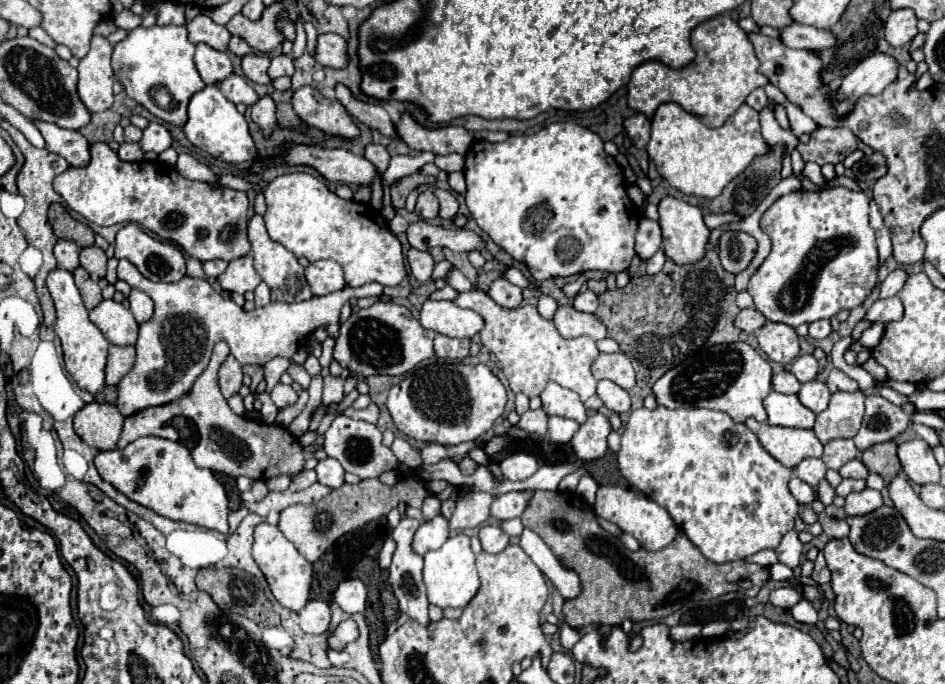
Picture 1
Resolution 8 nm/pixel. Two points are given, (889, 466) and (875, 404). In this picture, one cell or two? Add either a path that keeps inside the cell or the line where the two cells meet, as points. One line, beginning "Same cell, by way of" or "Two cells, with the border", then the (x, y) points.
Two cells, with the border (860, 453), (862, 451), (865, 451), (866, 449), (869, 449), (870, 447), (873, 447), (874, 445), (877, 445), (878, 443), (894, 440)

